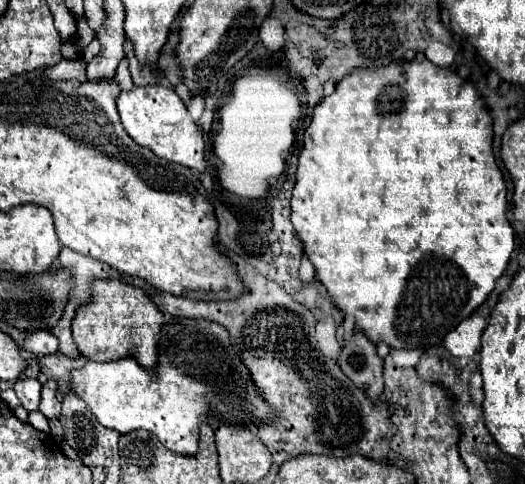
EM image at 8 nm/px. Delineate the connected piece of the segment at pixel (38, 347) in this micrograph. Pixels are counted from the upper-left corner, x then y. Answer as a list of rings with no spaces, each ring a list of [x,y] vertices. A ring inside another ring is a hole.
[[[33,330],[25,340],[25,350],[31,354],[53,354],[59,348],[59,338],[51,330]]]

